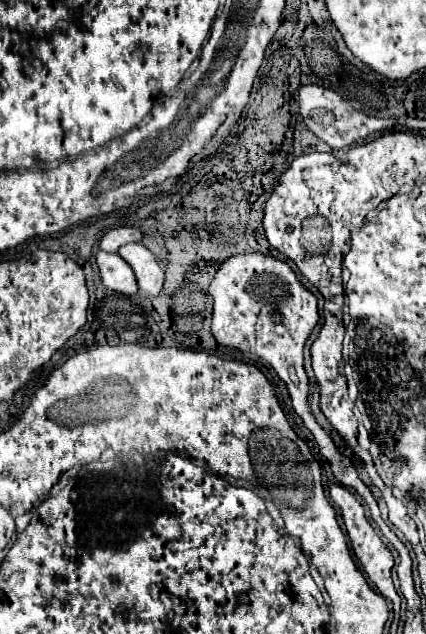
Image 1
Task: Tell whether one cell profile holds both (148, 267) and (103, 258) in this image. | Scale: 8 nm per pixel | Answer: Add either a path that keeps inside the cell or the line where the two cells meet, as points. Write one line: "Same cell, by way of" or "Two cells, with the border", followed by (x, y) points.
Two cells, with the border (118, 252), (127, 261), (128, 266), (131, 266), (138, 283)

